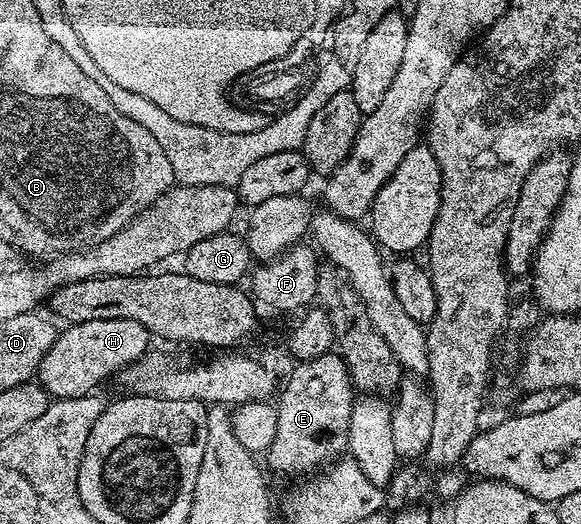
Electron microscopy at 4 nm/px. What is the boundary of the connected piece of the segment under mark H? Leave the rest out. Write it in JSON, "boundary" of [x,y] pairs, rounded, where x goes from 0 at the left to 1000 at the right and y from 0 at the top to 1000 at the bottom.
{"boundary":[[[155,609],[155,616],[134,616],[117,620],[98,634],[86,670],[72,685],[65,706],[65,725],[76,737],[84,760],[102,761],[107,758],[150,758],[186,718],[205,714],[219,697],[229,697],[246,674],[256,672],[258,639],[244,616],[231,616],[231,609]]]}

